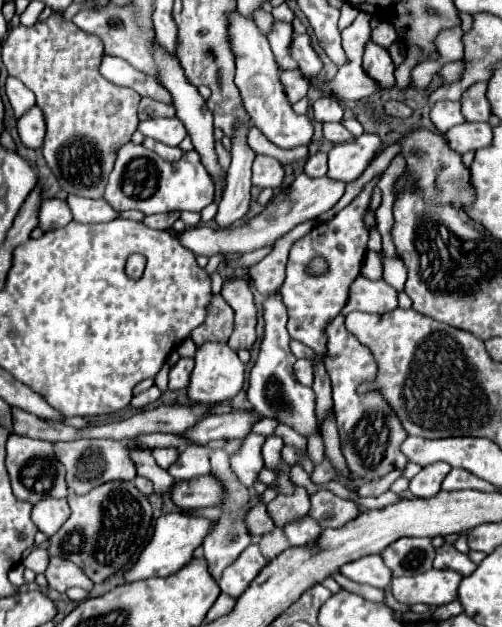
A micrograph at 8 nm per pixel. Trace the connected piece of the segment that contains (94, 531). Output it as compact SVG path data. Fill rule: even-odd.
M106 482L102 486L96 486L94 490L90 490L84 496L68 496L68 502L72 508L72 516L64 522L60 532L50 538L48 554L66 558L66 560L78 564L94 584L102 584L108 576L112 576L120 568L126 568L130 558L144 548L144 544L148 540L146 534L148 534L148 528L152 522L152 506L150 506L148 498L138 492L134 482Z

